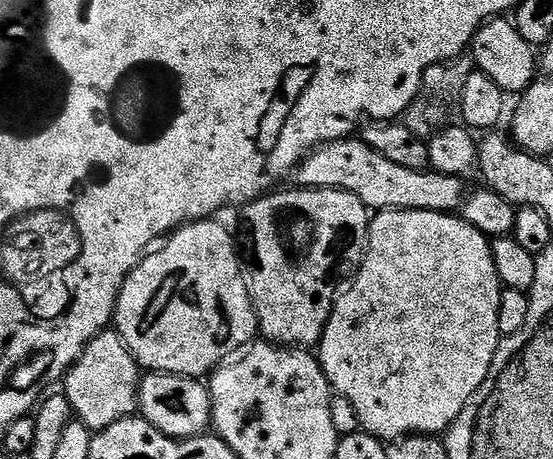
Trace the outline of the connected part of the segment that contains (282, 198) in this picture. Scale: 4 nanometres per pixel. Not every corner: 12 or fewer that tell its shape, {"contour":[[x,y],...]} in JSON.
{"contour":[[347,191],[241,208],[261,338],[310,349],[362,265],[372,215]]}

